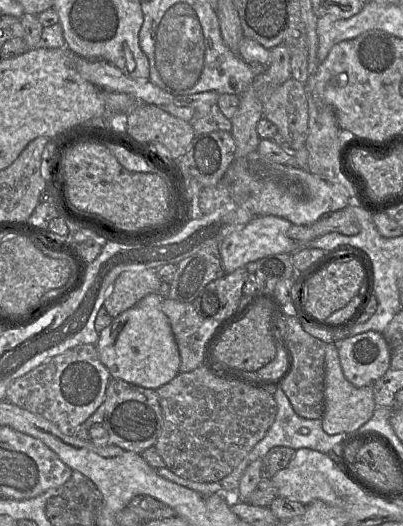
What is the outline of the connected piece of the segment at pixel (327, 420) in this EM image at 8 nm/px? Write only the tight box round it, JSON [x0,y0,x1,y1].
[321,343,377,435]

